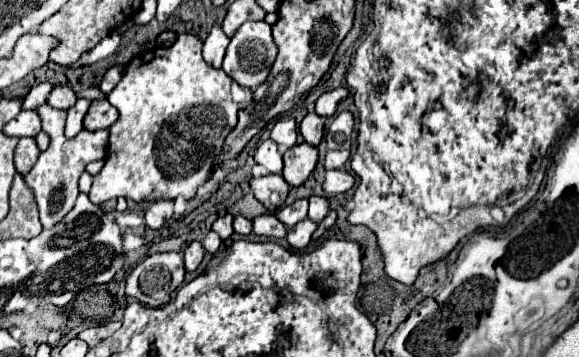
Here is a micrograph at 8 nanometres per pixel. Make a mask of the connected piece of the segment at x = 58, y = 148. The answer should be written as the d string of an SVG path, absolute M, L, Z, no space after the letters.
M50 105L38 107L38 113L42 113L42 131L46 131L52 141L46 151L40 153L38 163L30 169L26 175L26 183L34 189L38 209L40 209L40 223L44 229L52 229L56 223L60 223L66 213L74 207L78 197L78 177L86 169L90 161L102 159L107 156L109 131L80 131L76 137L68 139L64 135L66 125L66 111L58 111Z

